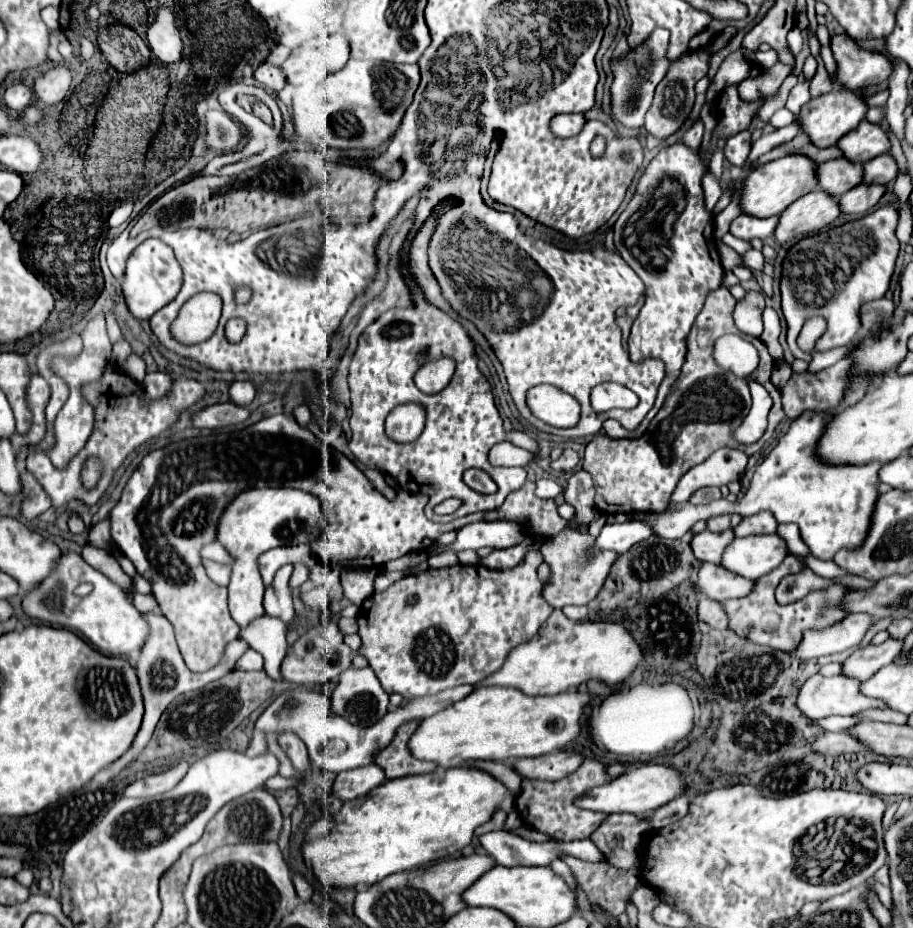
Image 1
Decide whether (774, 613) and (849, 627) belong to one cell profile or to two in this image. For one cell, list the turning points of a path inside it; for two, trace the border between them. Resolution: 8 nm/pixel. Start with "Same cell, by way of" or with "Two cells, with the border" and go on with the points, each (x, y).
Two cells, with the border (790, 653), (799, 645), (799, 641), (802, 641), (803, 633), (807, 629), (829, 628), (831, 625), (844, 620), (849, 613)

